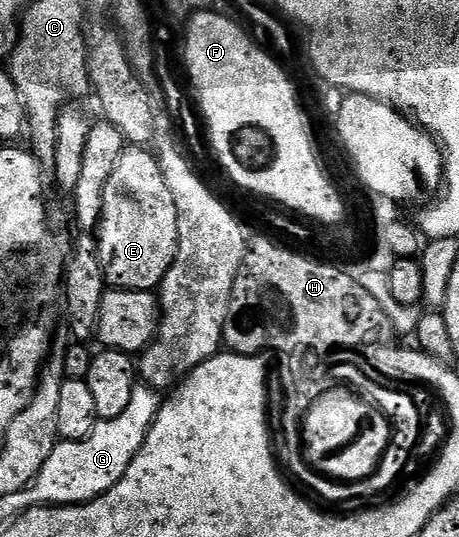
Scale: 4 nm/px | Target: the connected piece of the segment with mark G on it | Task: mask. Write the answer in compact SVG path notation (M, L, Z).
M146 384L136 385L133 400L129 400L129 408L125 408L121 416L96 422L93 432L89 432L85 440L56 442L41 472L37 472L31 485L18 494L20 507L76 506L78 502L91 502L109 492L109 488L113 488L113 484L125 476L133 456L137 456L141 444L145 444L145 436L151 431L160 405L161 398L156 391Z

